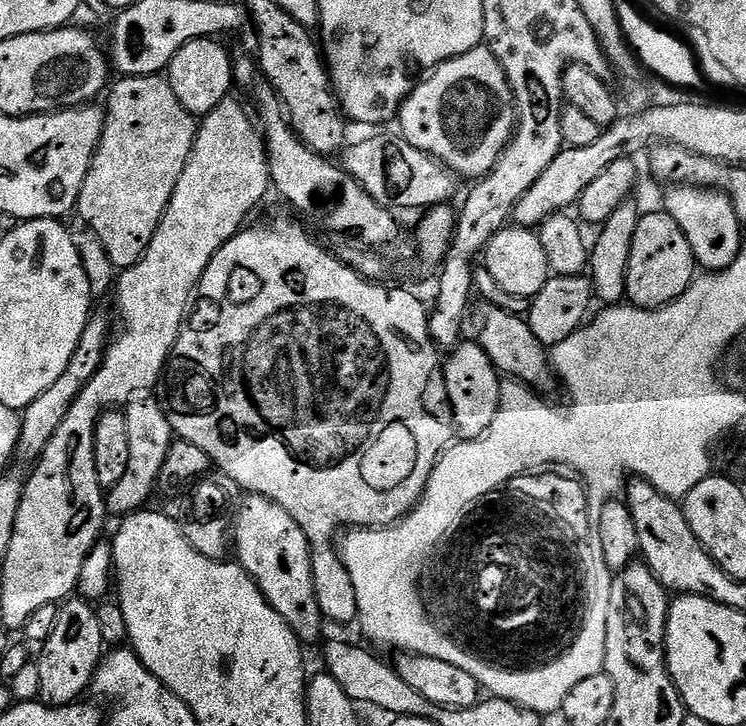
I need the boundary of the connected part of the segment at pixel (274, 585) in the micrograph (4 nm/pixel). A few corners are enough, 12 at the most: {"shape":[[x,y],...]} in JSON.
{"shape":[[265,496],[236,516],[236,556],[301,645],[326,621],[302,526]]}

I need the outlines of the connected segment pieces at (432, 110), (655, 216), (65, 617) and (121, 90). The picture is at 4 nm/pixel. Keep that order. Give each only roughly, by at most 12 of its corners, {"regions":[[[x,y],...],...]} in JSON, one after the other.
{"regions":[[[487,46],[400,106],[410,146],[468,182],[512,141],[516,102]],[[645,211],[626,270],[627,303],[678,299],[698,265],[668,212]],[[59,605],[39,649],[39,703],[74,704],[106,655],[96,608]],[[163,75],[107,93],[78,213],[116,270],[144,257],[198,120]]]}

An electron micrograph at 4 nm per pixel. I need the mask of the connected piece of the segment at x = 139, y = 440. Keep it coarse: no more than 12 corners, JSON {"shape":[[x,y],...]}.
{"shape":[[152,398],[127,405],[130,462],[106,508],[131,516],[152,496],[174,439]]}

